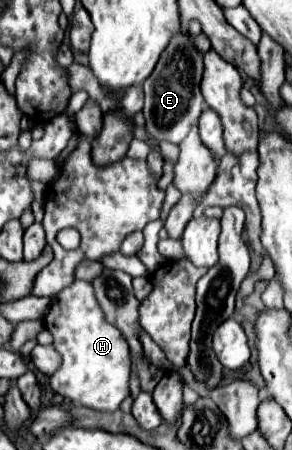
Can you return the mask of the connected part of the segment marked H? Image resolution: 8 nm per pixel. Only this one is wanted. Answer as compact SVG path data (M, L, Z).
M75 281L71 287L55 295L45 325L55 339L53 347L63 357L63 365L55 375L51 375L53 391L97 411L119 409L121 401L129 395L129 345L121 331L107 323L91 283Z

